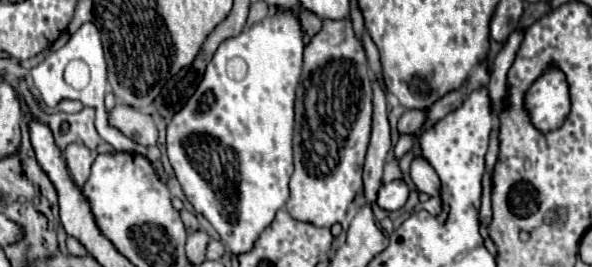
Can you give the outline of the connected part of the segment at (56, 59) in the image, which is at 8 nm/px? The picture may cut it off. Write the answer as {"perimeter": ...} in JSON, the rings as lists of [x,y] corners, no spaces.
{"perimeter":[[[83,23],[61,49],[53,51],[51,55],[45,57],[45,61],[41,61],[37,67],[31,69],[31,77],[47,107],[55,107],[63,99],[77,99],[85,107],[97,109],[97,119],[103,123],[103,127],[97,127],[97,131],[109,145],[113,145],[117,151],[135,151],[135,141],[125,137],[119,129],[111,127],[107,109],[103,107],[103,95],[107,87],[107,65],[105,65],[101,35],[95,23]]]}

